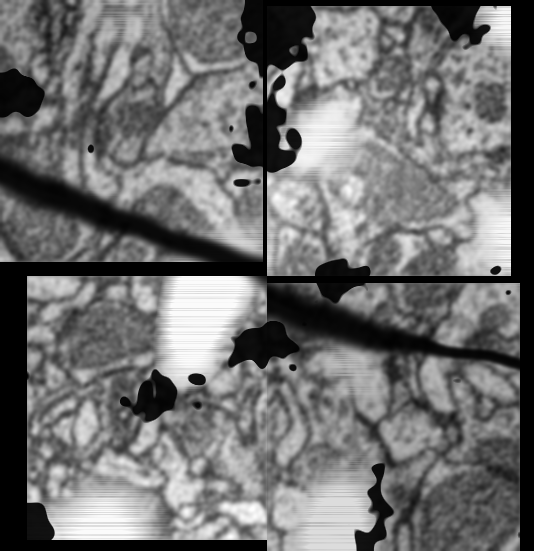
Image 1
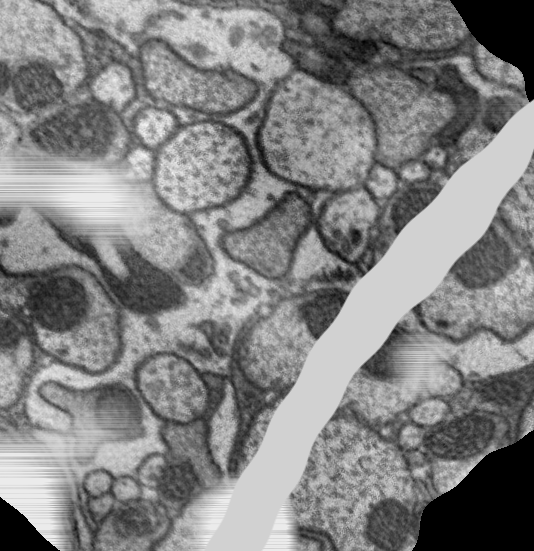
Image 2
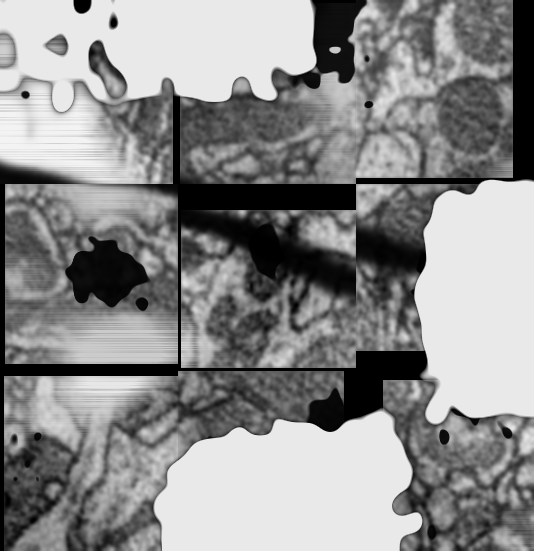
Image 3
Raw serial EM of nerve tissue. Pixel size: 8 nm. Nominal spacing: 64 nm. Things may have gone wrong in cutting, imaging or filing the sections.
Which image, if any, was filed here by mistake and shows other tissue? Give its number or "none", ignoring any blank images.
2

